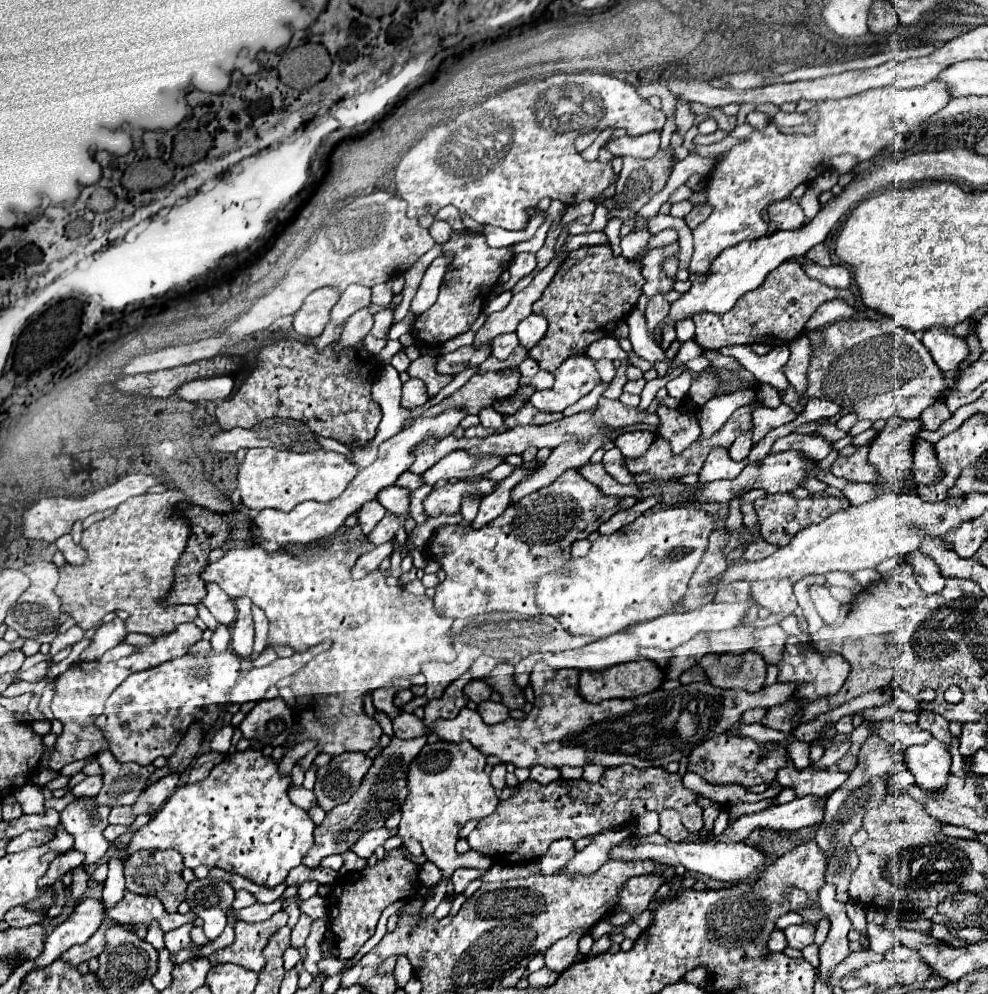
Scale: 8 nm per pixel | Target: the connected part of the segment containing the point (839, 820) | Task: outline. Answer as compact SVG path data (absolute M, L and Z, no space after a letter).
M870 733L866 743L858 751L858 767L850 773L850 777L842 783L842 787L838 787L828 797L828 803L826 803L826 809L824 809L824 819L822 819L822 823L820 823L818 831L816 831L814 841L828 859L824 881L832 883L838 893L848 891L850 877L858 867L856 849L852 847L850 837L862 827L862 819L866 815L866 809L880 807L884 797L888 795L888 787L886 787L888 769L894 763L894 757L896 757L898 751L900 751L900 747L890 745L890 743L882 741L878 735Z

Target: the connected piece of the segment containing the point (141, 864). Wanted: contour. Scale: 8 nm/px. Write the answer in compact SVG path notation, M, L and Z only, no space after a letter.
M138 851L136 855L130 855L124 859L124 877L126 877L126 889L138 893L138 895L154 895L162 901L164 909L168 913L176 913L178 905L186 897L186 881L182 879L182 855L178 851Z

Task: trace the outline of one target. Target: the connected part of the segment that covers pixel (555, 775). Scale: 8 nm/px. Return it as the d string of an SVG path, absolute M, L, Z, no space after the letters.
M532 767L530 769L530 781L536 781L540 785L548 785L558 779L560 779L558 769L546 769L546 767Z

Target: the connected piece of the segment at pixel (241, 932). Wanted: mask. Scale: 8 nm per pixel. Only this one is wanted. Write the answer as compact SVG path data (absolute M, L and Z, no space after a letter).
M278 911L262 923L238 921L236 923L236 941L226 949L214 951L212 957L208 957L208 961L212 965L236 963L236 965L242 965L246 969L260 973L260 969L264 967L264 957L262 957L264 943L268 943L268 939L274 935L274 931L284 927L286 921L288 921L286 911Z

